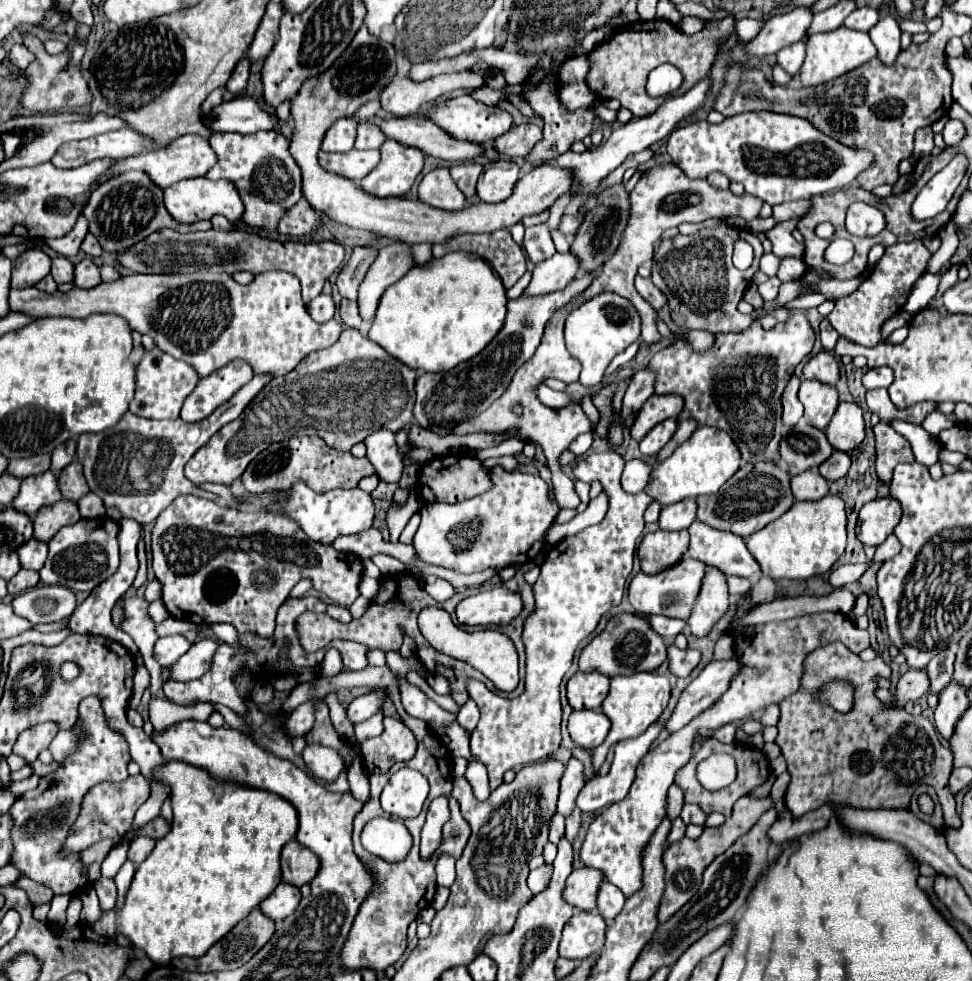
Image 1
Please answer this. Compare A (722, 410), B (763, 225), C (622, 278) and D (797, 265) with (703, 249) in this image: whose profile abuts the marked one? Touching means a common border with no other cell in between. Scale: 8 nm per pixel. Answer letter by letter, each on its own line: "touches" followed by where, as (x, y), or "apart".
A: touches (736, 332)
B: touches (751, 232)
C: touches (653, 255)
D: apart

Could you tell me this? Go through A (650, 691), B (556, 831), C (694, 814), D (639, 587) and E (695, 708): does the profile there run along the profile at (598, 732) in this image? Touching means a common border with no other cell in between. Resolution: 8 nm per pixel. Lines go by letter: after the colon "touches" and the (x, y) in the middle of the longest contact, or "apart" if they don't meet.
A: touches (609, 728)
B: apart
C: apart
D: apart
E: apart

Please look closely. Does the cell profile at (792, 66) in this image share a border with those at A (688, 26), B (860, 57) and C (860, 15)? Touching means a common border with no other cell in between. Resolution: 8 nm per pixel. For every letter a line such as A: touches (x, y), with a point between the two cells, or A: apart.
A: apart
B: touches (803, 59)
C: apart

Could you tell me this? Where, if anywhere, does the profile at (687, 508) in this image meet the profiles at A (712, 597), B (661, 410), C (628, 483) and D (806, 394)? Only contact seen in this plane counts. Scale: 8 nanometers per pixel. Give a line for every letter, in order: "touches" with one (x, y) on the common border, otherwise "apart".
A: apart
B: apart
C: apart
D: apart

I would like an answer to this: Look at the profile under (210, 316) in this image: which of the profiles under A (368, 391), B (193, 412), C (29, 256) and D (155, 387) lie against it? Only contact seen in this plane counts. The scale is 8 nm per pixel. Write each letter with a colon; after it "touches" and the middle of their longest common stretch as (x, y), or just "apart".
A: touches (311, 352)
B: touches (228, 362)
C: touches (23, 288)
D: touches (179, 360)

